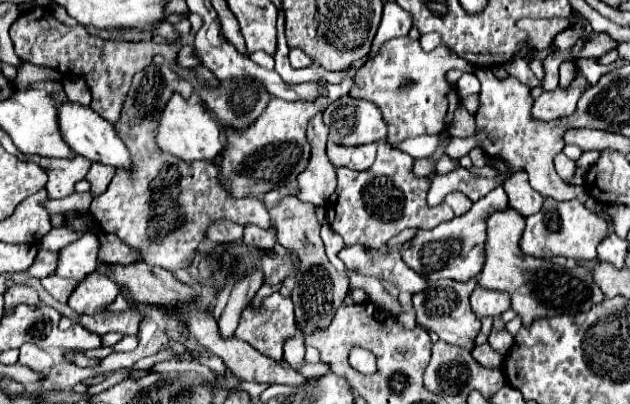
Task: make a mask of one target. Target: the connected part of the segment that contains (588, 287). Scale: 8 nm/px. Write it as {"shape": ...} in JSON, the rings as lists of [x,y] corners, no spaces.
{"shape":[[[506,208],[502,214],[492,214],[488,218],[488,240],[486,240],[486,266],[478,274],[478,284],[488,290],[502,290],[512,296],[512,310],[522,318],[524,326],[532,320],[556,314],[578,314],[590,310],[604,300],[602,290],[596,286],[592,272],[584,266],[562,268],[550,260],[526,256],[520,250],[520,234],[524,232],[524,218]]]}

